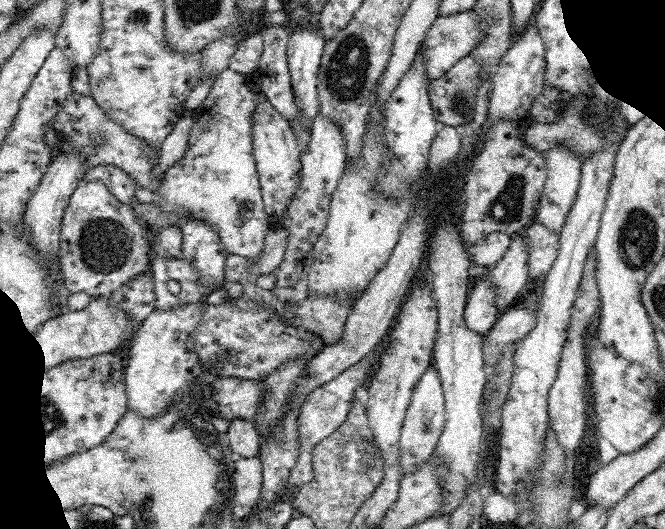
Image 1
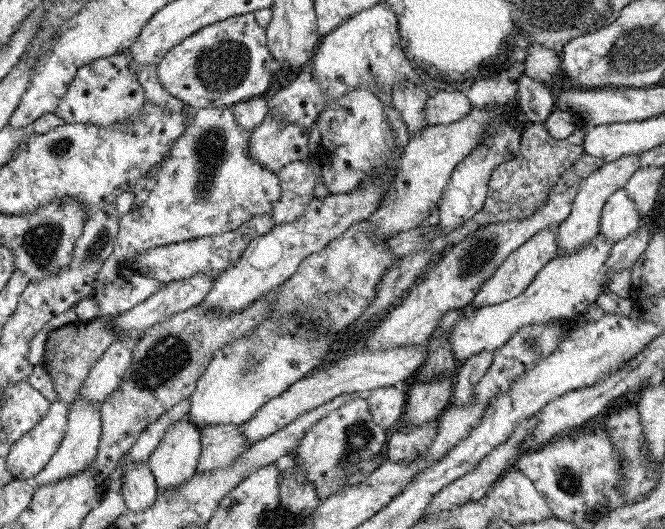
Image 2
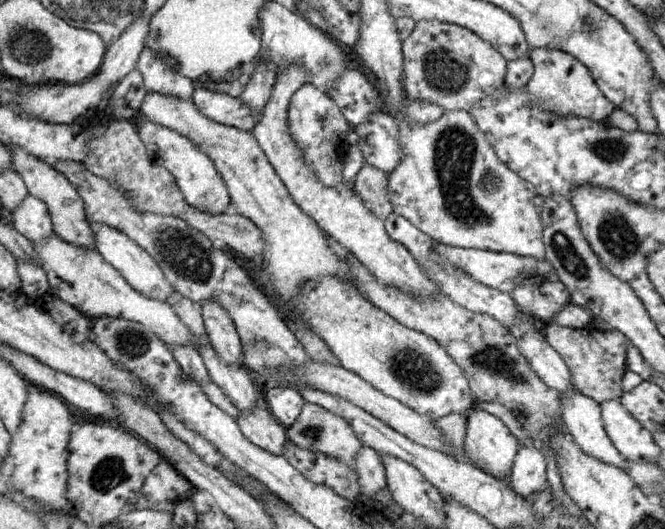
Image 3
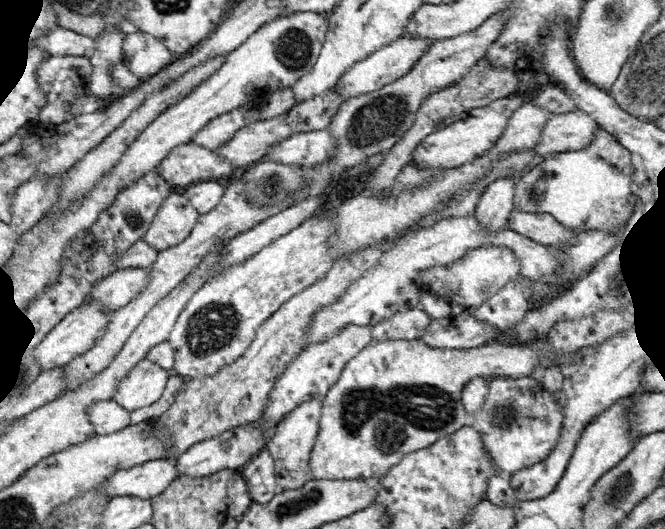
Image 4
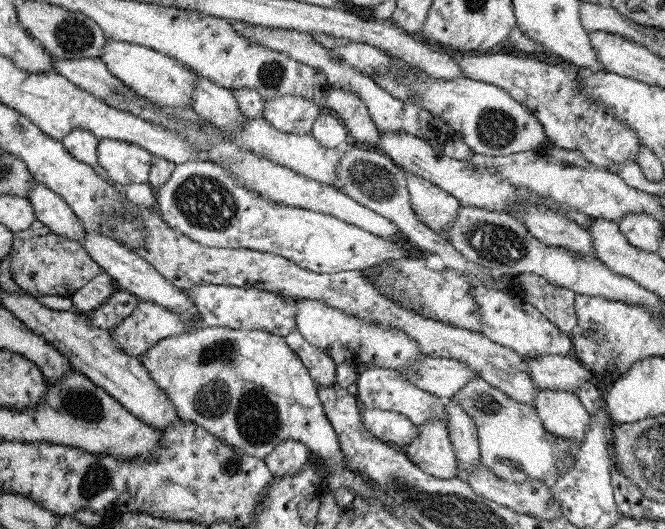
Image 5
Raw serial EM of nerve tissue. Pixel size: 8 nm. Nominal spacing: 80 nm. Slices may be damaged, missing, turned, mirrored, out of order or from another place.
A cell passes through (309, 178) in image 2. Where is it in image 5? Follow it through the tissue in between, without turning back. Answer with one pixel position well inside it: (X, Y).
(322, 369)

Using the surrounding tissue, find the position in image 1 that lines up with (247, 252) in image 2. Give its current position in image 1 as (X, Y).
(288, 196)

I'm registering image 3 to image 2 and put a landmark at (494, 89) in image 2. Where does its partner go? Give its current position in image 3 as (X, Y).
(170, 90)

